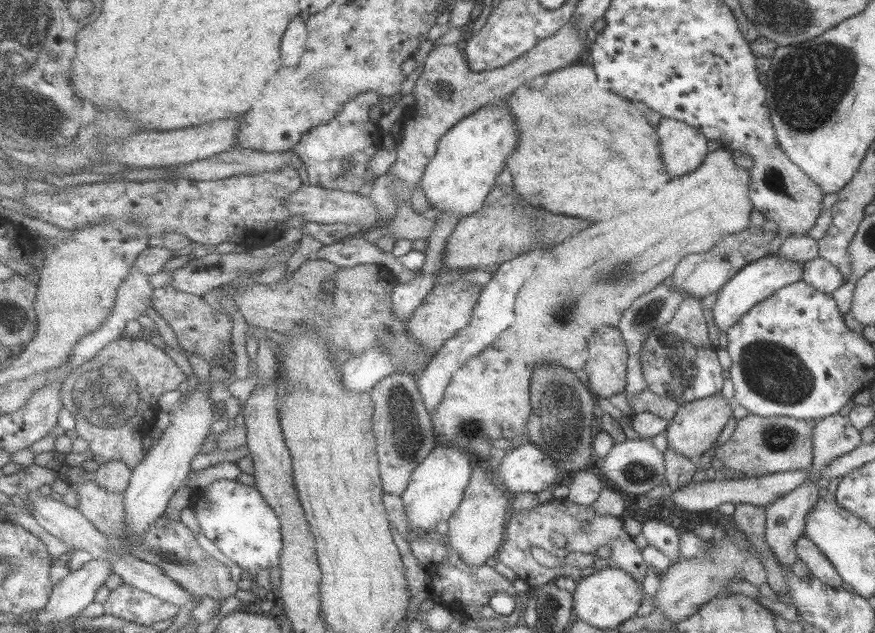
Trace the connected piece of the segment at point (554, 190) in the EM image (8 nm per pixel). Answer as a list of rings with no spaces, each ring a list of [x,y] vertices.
[[[573,64],[531,80],[513,94],[511,110],[525,122],[525,134],[521,134],[521,146],[517,146],[517,154],[509,158],[507,166],[513,172],[515,188],[521,190],[529,202],[553,210],[555,214],[579,216],[591,224],[613,222],[613,218],[621,218],[621,214],[641,210],[641,206],[645,206],[645,196],[651,190],[657,190],[657,186],[665,186],[668,177],[659,158],[656,127],[646,121],[642,112],[633,108],[631,101],[599,90],[595,76],[591,67]]]

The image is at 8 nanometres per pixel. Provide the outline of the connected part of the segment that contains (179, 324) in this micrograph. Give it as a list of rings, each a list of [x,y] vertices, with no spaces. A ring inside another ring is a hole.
[[[171,286],[162,287],[153,291],[153,308],[174,331],[175,338],[185,352],[197,354],[208,363],[211,362],[213,366],[221,366],[223,370],[233,374],[235,356],[231,346],[232,318],[209,306],[207,298],[181,292]],[[217,359],[219,364],[216,365]]]

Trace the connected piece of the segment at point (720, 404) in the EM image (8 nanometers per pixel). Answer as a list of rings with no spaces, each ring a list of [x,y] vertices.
[[[720,392],[680,404],[665,428],[667,446],[677,454],[696,460],[716,442],[727,420],[732,417],[733,406],[734,402],[723,398]]]

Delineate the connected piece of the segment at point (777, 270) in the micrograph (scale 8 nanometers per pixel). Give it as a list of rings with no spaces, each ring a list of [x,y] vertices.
[[[779,254],[764,256],[742,266],[717,292],[717,300],[710,309],[715,328],[726,333],[727,328],[733,326],[743,314],[747,314],[757,302],[769,298],[771,294],[775,294],[783,286],[799,281],[803,269],[803,263],[783,259]]]

